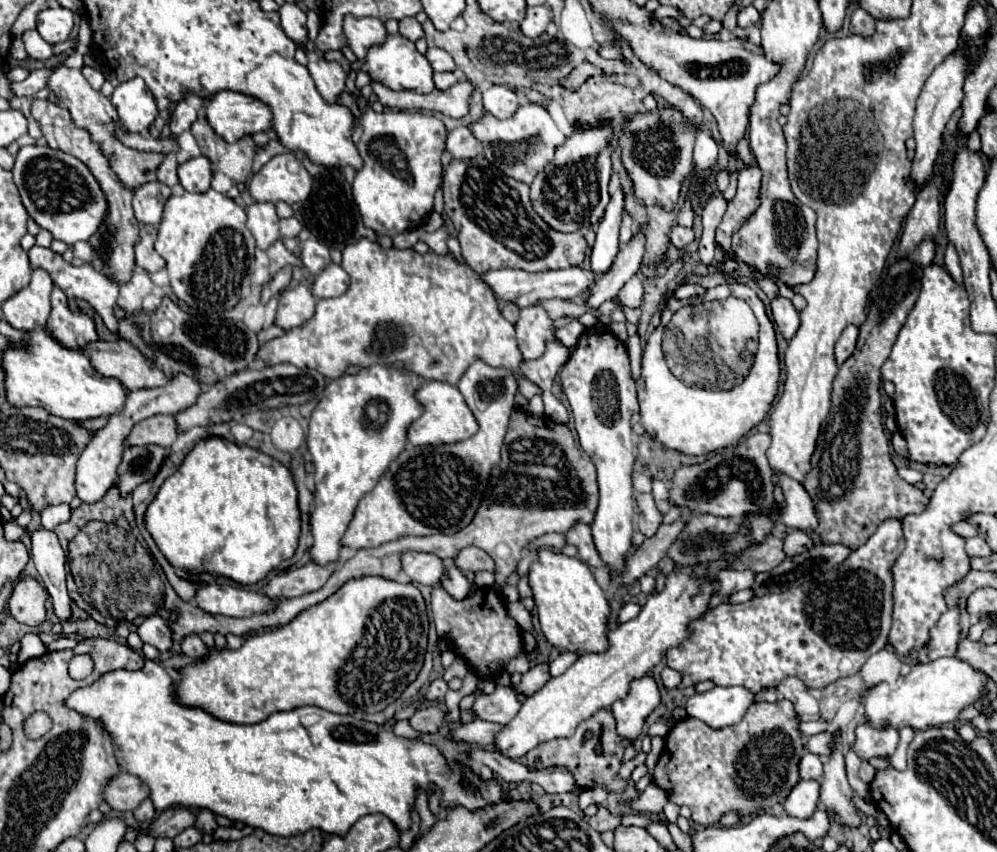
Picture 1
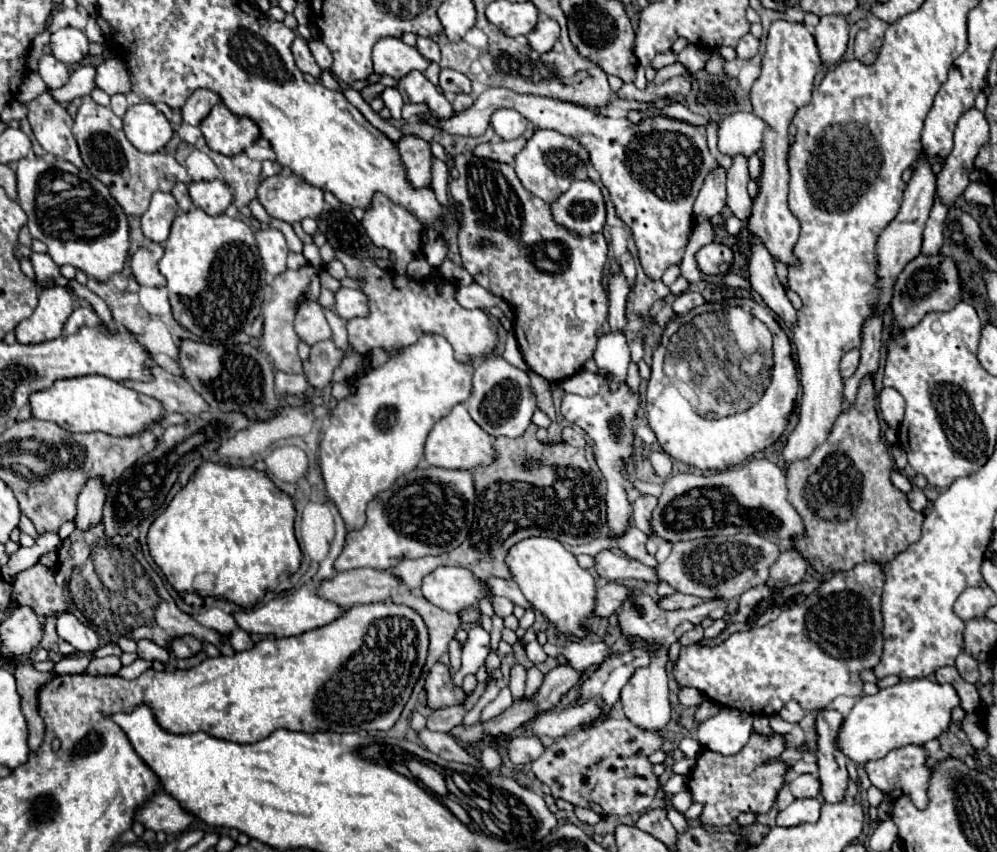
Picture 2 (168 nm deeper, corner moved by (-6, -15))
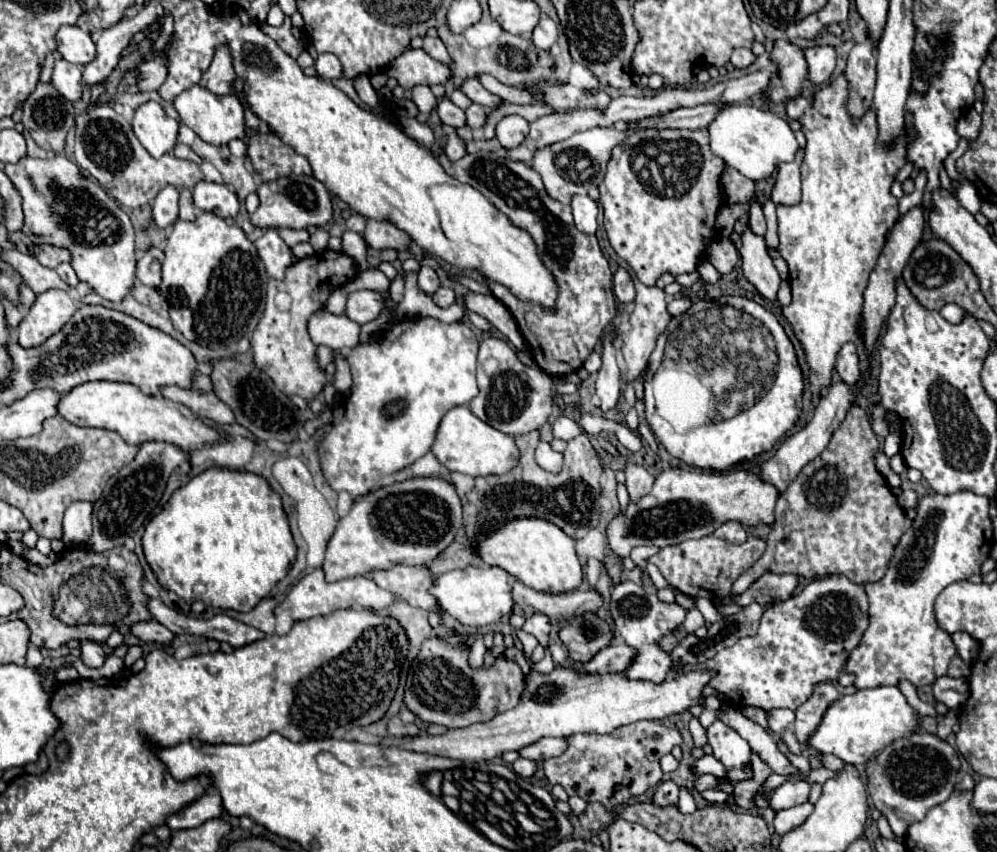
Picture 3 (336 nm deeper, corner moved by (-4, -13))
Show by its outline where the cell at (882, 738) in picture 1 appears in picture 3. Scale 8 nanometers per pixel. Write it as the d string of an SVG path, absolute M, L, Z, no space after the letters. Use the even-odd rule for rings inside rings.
M913 732L905 738L897 738L893 740L887 748L883 748L867 766L867 786L869 786L869 794L873 798L875 808L889 820L895 836L903 836L907 826L913 822L919 822L925 818L927 810L945 802L957 784L957 772L961 768L959 762L959 752L949 746L945 740L941 740L935 734L929 732Z

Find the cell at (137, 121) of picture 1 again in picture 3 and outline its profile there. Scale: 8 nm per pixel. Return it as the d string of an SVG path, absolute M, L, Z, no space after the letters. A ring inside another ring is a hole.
M145 102L135 110L133 116L133 132L143 144L143 148L153 156L159 158L177 144L179 120L169 118L161 104Z

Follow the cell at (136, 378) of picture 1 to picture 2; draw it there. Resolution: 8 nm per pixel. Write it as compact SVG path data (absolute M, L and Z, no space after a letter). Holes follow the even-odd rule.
M147 362L145 364L151 372L149 382L135 382L125 380L123 384L135 392L147 394L163 404L165 412L179 412L179 414L199 414L207 410L205 400L179 376L169 374L161 366Z

